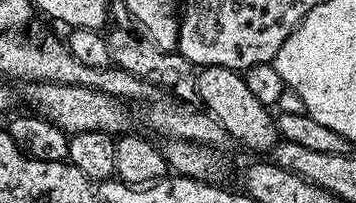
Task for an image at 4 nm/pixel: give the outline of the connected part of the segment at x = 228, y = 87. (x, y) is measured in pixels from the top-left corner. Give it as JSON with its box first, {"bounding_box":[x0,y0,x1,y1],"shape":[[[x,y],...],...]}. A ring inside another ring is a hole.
{"bounding_box":[196,66,279,150],"shape":[[[204,66],[196,74],[197,101],[228,132],[234,142],[242,141],[245,145],[254,145],[257,149],[272,150],[279,140],[279,134],[270,110],[247,88],[244,76],[238,70],[227,67]],[[270,113],[270,117],[269,117]]]}

